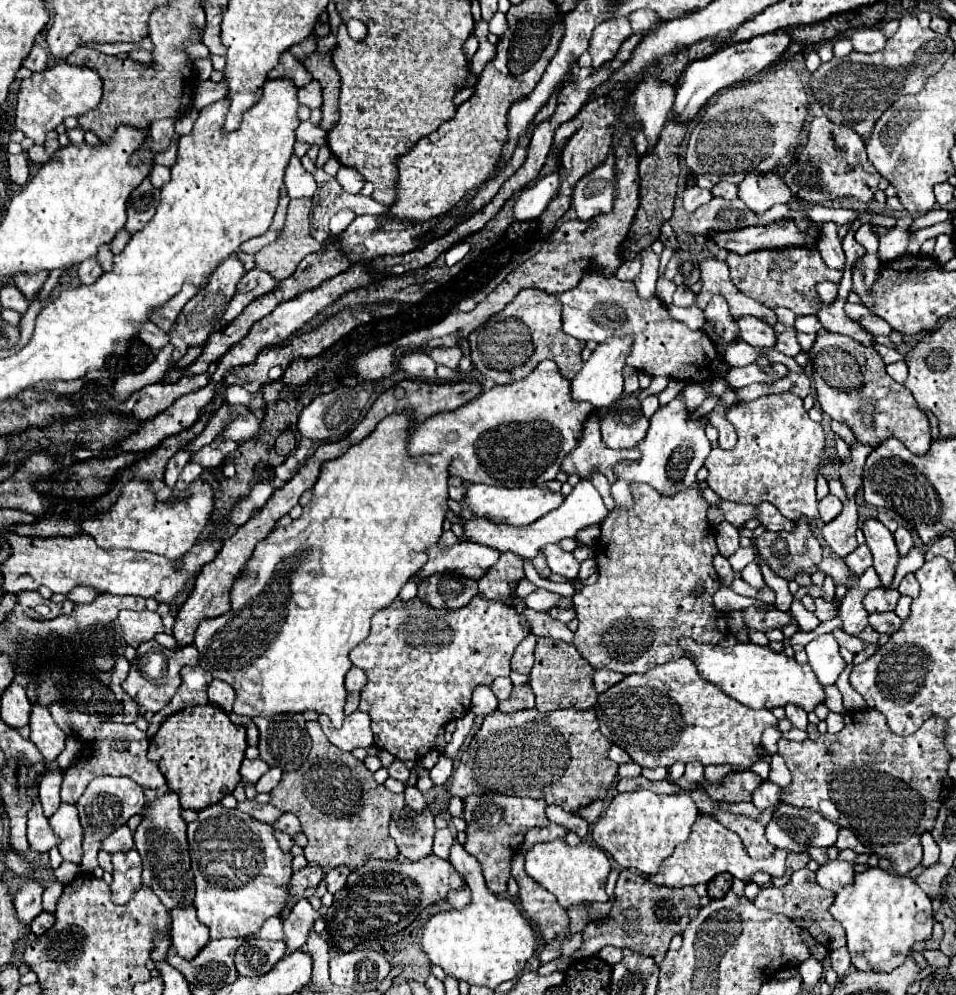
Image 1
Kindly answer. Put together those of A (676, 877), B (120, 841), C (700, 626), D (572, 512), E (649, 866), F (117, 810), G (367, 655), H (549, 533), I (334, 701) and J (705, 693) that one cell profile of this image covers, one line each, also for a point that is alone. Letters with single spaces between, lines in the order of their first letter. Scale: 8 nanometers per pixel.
A
B
C
D H
E
F
G
I
J

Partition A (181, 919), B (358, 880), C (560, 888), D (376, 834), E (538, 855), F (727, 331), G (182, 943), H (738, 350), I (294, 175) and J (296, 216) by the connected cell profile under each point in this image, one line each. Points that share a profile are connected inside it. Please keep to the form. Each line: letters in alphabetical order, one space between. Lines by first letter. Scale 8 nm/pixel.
A G
B
C E
D
F
H
I
J

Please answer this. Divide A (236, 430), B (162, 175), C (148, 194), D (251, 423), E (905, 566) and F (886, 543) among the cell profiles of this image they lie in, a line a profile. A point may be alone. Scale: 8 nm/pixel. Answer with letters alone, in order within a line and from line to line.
A D
B
C
E
F

